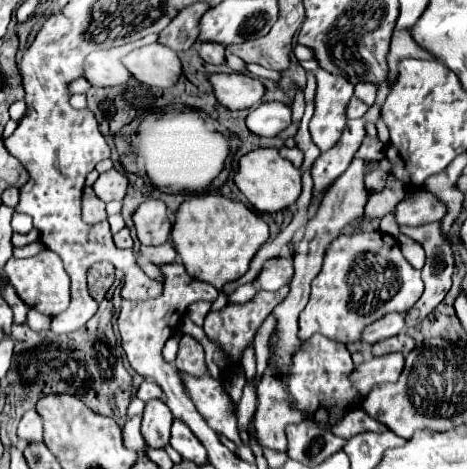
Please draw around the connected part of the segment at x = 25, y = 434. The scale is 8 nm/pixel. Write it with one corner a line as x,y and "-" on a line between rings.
27,410
19,422
19,438
23,442
41,442
41,416
35,410

